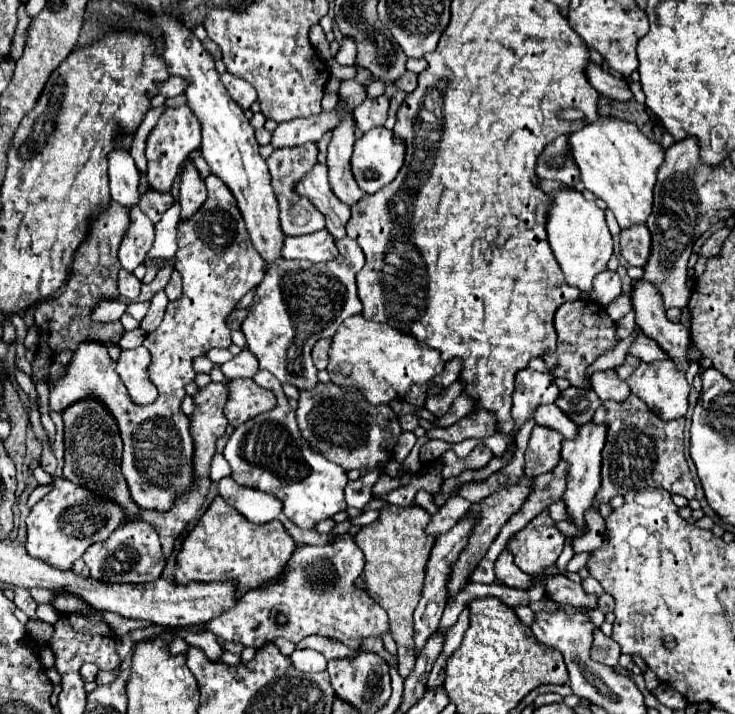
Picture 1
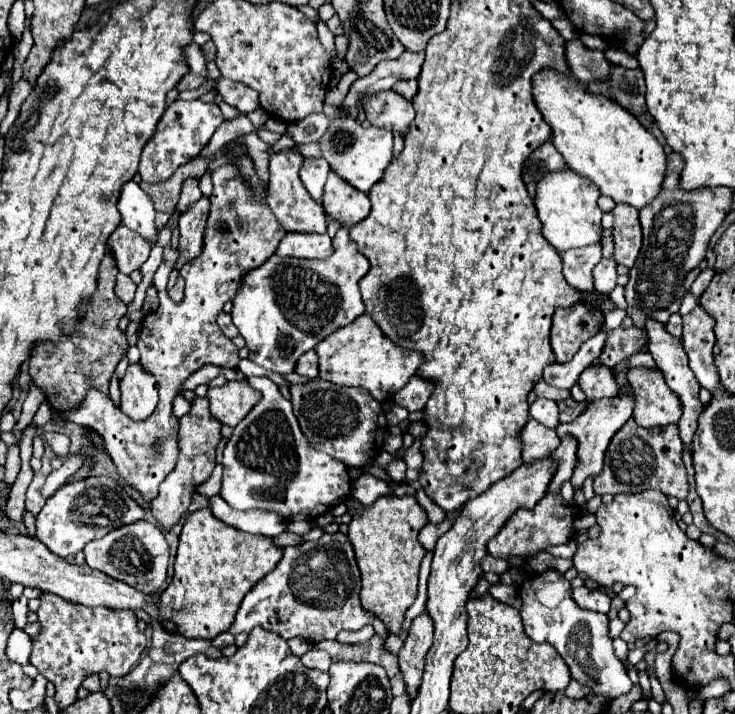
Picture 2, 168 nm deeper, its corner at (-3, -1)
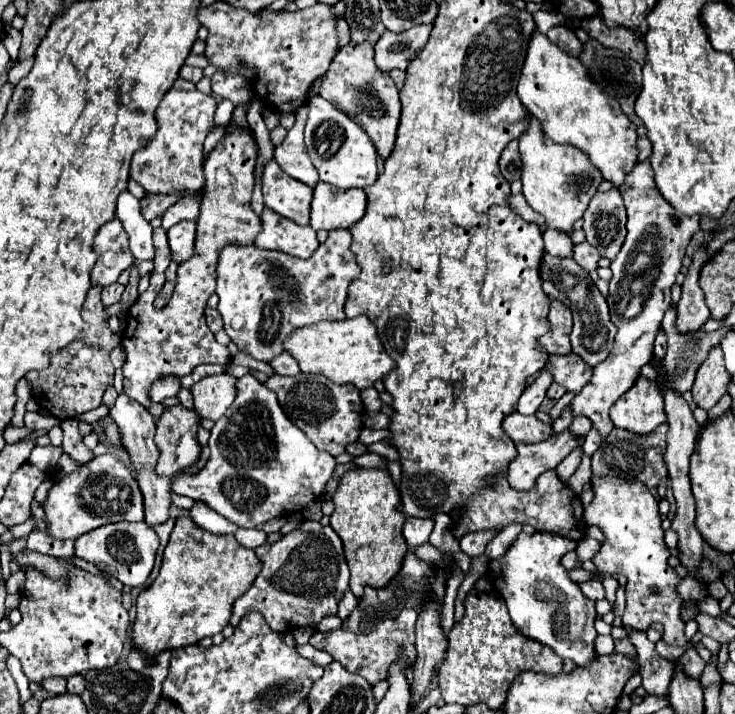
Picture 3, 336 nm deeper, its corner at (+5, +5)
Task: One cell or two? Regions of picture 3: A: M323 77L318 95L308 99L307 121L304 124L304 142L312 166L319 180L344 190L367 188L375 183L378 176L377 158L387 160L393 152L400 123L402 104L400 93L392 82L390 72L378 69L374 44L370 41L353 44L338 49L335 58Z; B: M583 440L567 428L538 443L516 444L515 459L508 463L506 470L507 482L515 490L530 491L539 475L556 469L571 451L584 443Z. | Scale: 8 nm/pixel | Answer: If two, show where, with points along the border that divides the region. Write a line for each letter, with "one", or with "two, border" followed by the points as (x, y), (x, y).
A: two, border (318, 93), (350, 118), (364, 132), (374, 146), (377, 156)
B: one

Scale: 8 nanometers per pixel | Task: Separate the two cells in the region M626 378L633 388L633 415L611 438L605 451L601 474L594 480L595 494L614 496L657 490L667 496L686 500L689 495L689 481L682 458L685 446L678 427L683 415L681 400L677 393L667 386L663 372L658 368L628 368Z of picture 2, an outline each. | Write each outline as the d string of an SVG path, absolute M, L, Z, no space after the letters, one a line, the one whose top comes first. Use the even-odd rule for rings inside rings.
M628 368L627 382L633 388L635 407L632 418L641 427L664 427L679 424L683 405L679 396L667 386L658 368Z
M630 418L611 438L605 451L601 474L594 480L595 494L614 496L657 490L667 496L686 500L689 495L689 481L682 458L684 447L678 424L647 429L637 425L634 418Z

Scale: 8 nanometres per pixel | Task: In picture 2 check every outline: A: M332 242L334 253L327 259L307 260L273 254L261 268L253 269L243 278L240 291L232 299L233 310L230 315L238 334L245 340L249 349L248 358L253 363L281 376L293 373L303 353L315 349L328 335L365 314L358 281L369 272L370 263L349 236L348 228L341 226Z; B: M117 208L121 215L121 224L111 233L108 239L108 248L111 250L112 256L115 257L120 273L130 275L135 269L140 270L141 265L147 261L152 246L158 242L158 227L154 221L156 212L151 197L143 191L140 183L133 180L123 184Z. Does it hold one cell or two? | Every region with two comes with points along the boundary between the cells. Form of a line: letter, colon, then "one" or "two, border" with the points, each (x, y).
A: one
B: two, border (121, 224), (144, 236), (152, 245)

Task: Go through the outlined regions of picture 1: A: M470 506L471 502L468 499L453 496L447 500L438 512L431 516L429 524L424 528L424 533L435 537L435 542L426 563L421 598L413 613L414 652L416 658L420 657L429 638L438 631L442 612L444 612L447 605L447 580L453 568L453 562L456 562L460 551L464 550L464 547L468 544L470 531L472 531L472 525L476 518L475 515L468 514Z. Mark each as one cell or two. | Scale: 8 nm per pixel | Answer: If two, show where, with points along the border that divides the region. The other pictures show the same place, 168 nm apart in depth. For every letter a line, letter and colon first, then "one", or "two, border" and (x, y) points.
A: two, border (467, 514), (448, 531), (439, 533), (435, 537)

